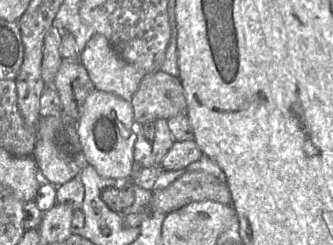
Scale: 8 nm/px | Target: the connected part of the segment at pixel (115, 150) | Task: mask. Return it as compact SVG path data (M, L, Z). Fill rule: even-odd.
M94 90L85 100L77 131L85 159L104 178L130 180L134 173L134 145L137 128L131 101Z

